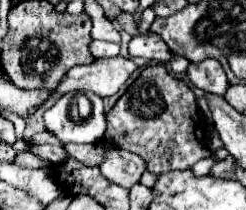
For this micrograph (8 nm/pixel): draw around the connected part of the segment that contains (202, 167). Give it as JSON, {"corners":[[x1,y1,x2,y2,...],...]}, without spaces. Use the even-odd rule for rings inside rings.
{"corners":[[213,155,209,158,201,159,195,163,191,169,196,176,204,176,210,173,211,166,213,166,216,161,217,158,215,155]]}

